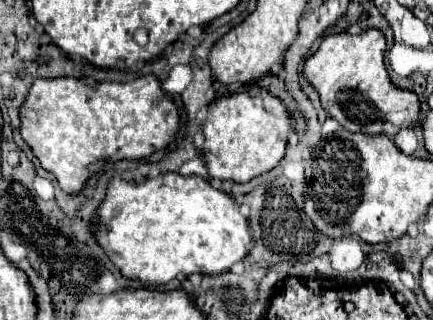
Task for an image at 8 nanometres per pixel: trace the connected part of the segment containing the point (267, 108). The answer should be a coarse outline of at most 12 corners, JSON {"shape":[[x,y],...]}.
{"shape":[[265,88],[215,98],[211,178],[273,170],[297,120]]}

